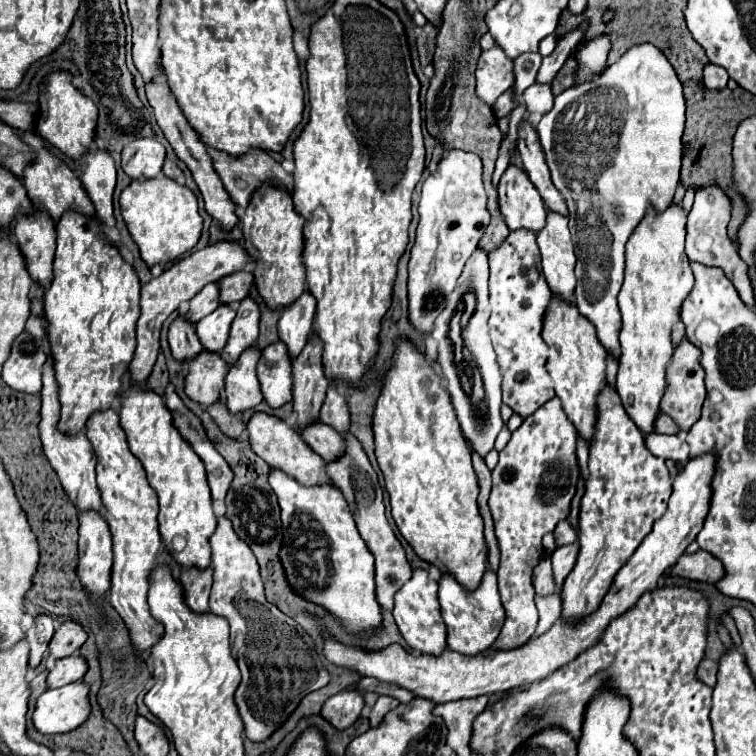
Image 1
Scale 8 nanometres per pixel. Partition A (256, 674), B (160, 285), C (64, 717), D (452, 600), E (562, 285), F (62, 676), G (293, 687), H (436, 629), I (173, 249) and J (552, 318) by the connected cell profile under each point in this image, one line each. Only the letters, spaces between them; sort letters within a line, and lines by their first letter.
A G
B
C
D
E
F
H
I
J

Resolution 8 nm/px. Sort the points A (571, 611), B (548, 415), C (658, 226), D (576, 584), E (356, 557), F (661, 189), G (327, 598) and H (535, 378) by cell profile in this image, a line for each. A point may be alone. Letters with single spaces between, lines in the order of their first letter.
A D
B
C
E G
F
H

